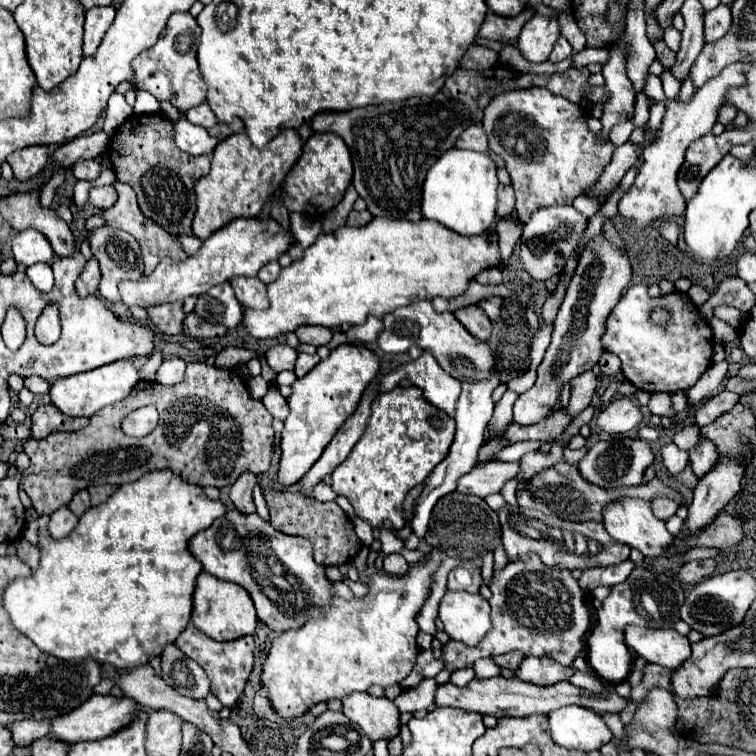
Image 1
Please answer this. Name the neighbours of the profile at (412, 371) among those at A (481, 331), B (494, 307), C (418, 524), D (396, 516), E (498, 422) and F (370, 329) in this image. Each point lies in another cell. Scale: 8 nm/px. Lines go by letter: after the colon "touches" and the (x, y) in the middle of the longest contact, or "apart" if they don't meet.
A: apart
B: apart
C: touches (457, 401)
D: touches (431, 403)
E: apart
F: apart

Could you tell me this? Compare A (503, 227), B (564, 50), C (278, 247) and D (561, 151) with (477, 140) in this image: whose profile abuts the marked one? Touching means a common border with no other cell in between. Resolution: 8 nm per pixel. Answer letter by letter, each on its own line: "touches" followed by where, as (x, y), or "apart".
A: apart
B: apart
C: apart
D: touches (486, 136)

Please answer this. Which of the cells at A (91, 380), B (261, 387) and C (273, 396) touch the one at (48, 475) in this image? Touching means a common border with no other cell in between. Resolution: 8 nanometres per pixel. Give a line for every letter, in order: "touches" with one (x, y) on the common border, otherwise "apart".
A: touches (115, 401)
B: touches (250, 393)
C: touches (267, 409)

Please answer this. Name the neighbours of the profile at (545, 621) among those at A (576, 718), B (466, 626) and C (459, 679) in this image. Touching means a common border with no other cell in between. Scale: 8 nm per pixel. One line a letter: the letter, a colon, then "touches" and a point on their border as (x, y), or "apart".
A: apart
B: touches (484, 636)
C: touches (462, 668)

